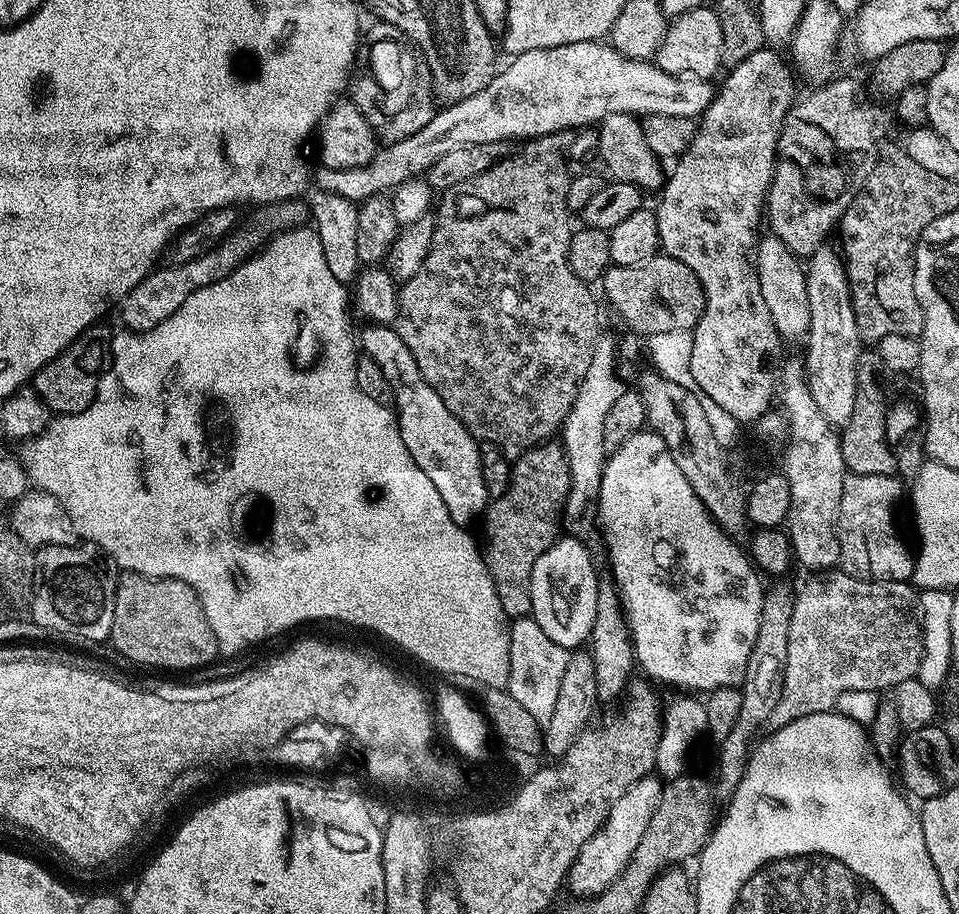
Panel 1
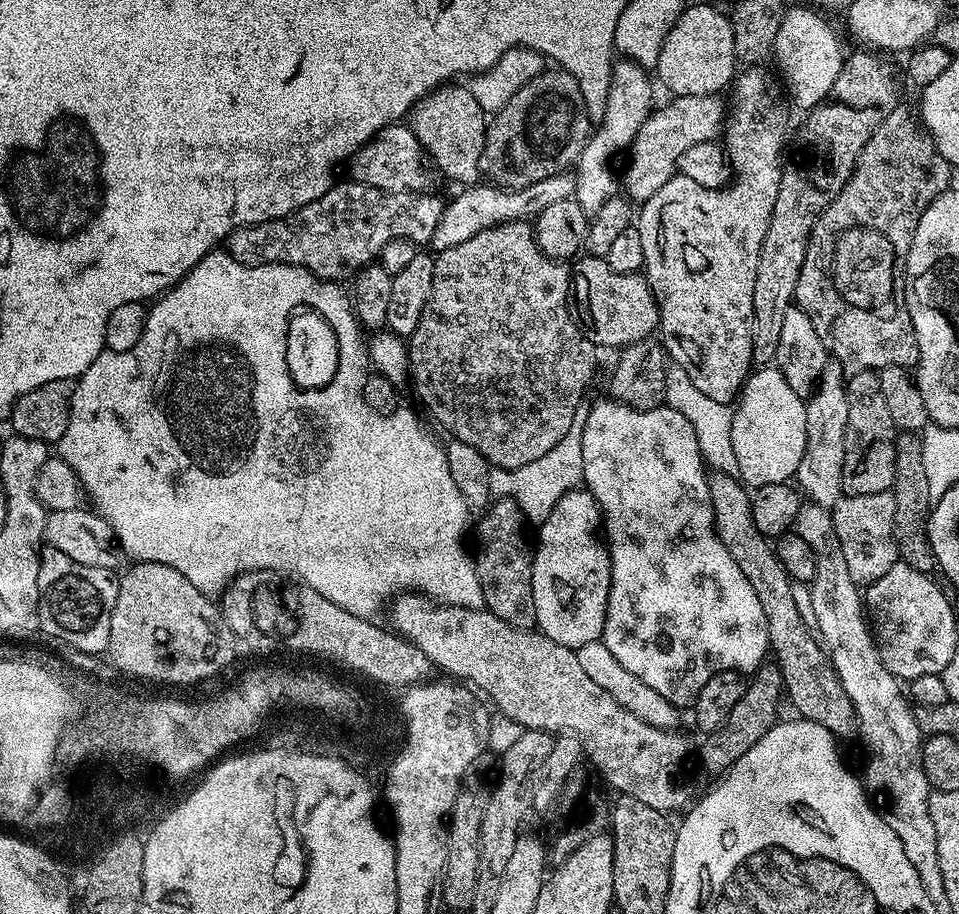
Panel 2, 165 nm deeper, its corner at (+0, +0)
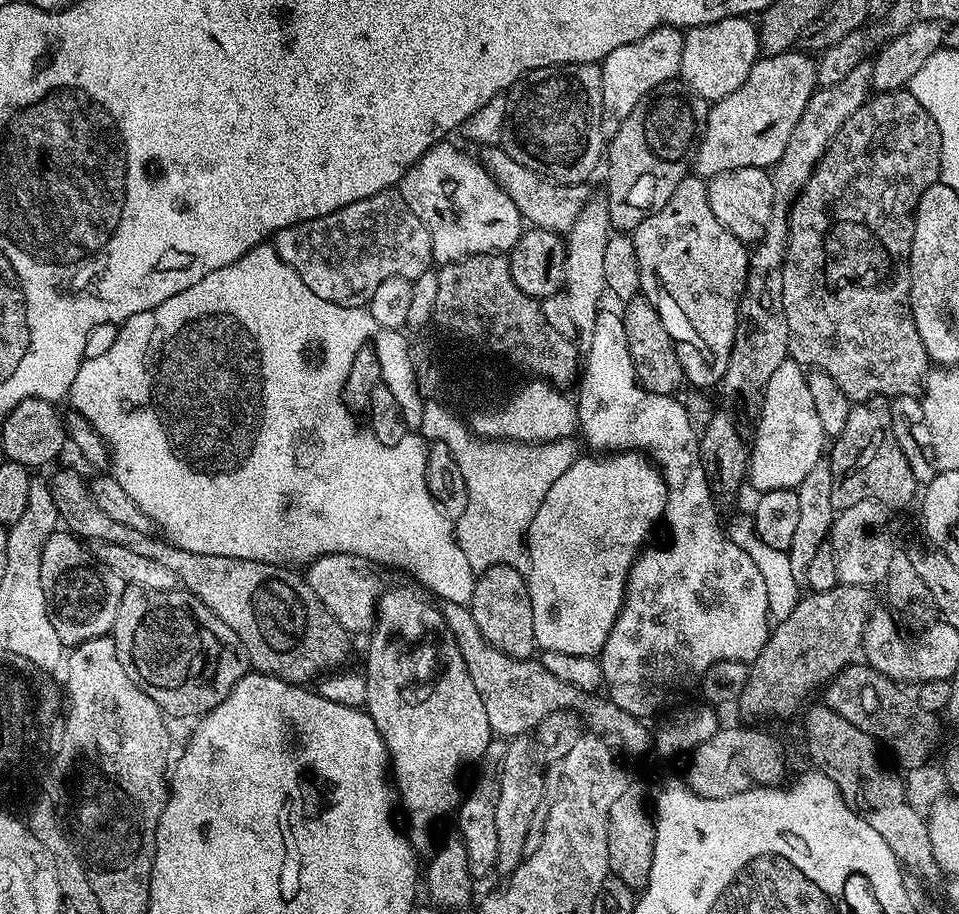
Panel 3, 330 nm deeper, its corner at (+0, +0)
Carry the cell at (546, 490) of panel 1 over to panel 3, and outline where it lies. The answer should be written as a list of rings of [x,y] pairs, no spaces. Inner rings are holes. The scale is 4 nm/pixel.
[[[501,566],[479,573],[470,607],[474,622],[486,638],[486,642],[519,660],[530,660],[537,655],[534,610],[523,571]]]

